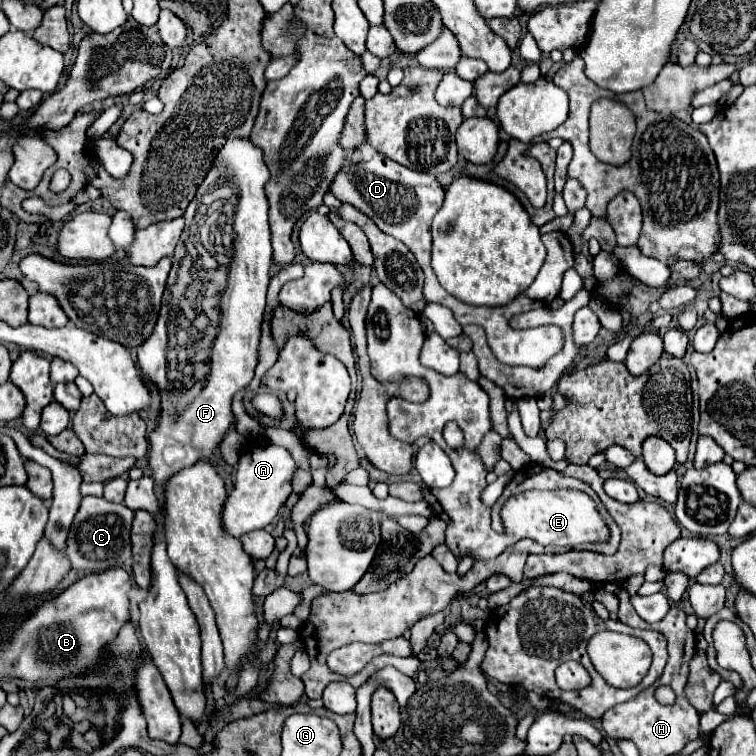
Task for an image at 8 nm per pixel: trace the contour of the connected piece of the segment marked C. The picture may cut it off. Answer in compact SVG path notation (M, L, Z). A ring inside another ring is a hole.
M84 497L82 505L72 521L66 539L66 555L74 569L82 569L86 573L104 571L110 567L126 567L132 559L130 553L130 527L132 527L134 511L124 503L116 505L106 501L104 497Z

